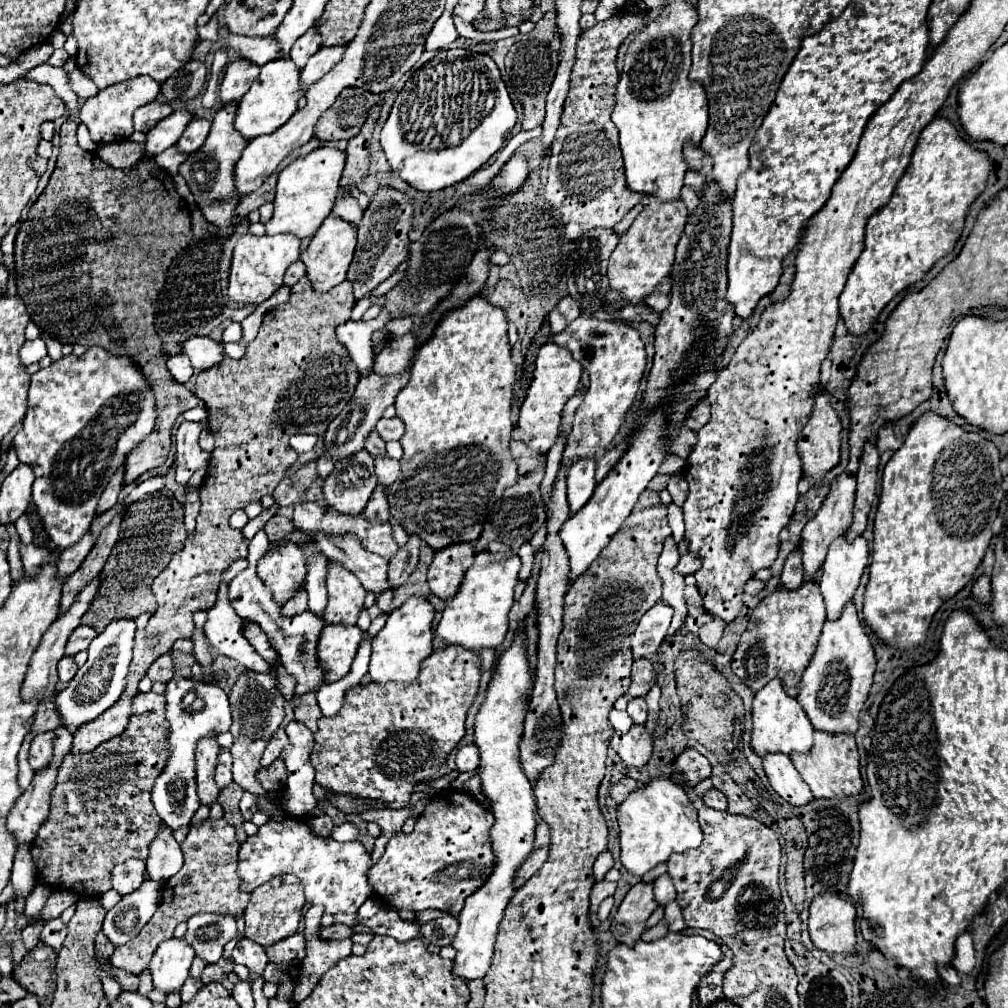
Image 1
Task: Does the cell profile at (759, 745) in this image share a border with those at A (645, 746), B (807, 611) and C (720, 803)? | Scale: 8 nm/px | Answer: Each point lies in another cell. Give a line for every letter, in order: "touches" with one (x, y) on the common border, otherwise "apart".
A: apart
B: touches (781, 684)
C: apart

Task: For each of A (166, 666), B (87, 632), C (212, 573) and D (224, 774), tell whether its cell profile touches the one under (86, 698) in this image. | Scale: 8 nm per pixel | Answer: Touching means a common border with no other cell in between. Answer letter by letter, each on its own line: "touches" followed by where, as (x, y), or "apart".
A: apart
B: touches (91, 641)
C: touches (120, 694)
D: apart

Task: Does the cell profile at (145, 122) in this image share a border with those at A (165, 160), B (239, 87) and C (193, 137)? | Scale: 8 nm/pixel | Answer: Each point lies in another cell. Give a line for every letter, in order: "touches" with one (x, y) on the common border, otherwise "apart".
A: apart
B: apart
C: apart

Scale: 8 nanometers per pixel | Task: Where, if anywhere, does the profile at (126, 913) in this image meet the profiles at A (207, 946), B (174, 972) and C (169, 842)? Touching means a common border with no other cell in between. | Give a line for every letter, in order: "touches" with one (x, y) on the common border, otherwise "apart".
A: apart
B: apart
C: touches (155, 881)

